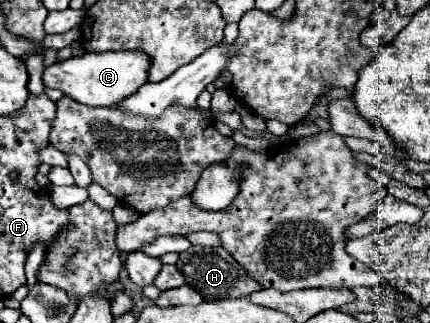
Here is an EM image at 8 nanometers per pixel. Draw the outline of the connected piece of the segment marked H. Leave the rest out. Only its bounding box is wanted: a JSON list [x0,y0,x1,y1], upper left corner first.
[176,246,262,300]

